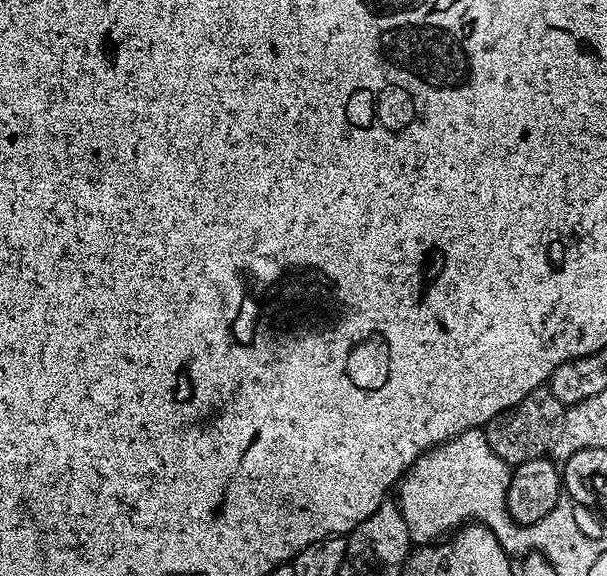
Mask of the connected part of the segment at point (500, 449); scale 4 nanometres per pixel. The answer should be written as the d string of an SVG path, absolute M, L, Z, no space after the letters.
M549 389L533 390L513 410L498 415L486 423L484 433L494 452L511 467L519 466L533 458L543 457L550 445L558 442L562 426L568 421L568 410Z

